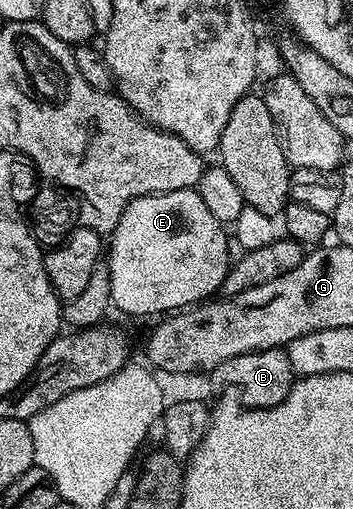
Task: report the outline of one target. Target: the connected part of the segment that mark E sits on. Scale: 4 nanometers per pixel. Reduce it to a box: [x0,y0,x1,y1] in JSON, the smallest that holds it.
[106,188,230,317]

